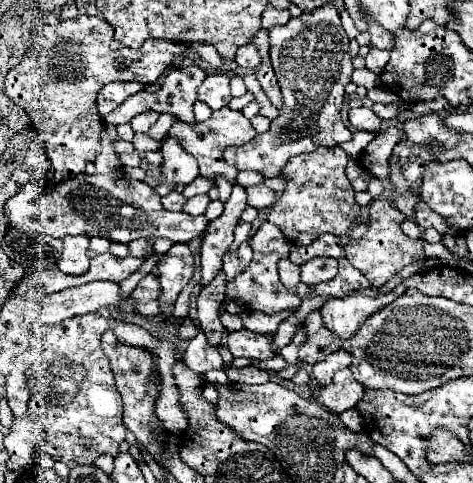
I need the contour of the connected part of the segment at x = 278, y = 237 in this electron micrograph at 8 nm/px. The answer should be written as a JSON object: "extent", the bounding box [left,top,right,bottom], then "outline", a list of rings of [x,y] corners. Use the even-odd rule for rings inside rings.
{"extent":[228,221,302,314],"outline":[[[265,221],[248,242],[254,250],[254,258],[252,258],[250,266],[240,276],[236,276],[236,280],[232,280],[228,284],[228,296],[240,298],[244,302],[246,310],[260,310],[264,314],[278,314],[284,310],[296,310],[302,302],[300,294],[288,292],[276,274],[278,262],[282,258],[286,258],[290,252],[290,244],[288,244],[288,240],[284,240],[284,234],[274,224]]]}

